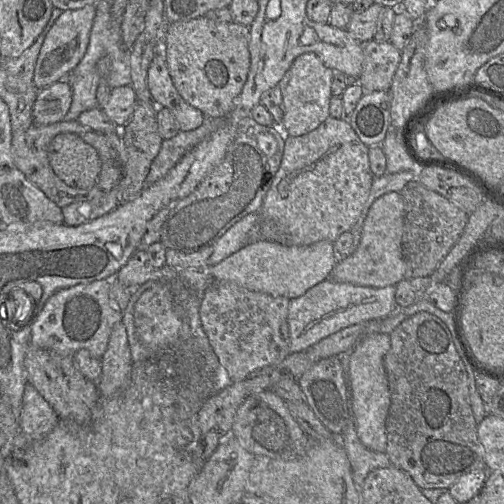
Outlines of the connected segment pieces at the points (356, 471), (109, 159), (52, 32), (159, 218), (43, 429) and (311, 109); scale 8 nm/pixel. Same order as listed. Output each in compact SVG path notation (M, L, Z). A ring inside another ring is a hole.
M349 416L348 425L339 439L345 449L352 471L352 478L361 485L368 473L376 468L388 468L391 463L386 452L374 452L359 440L353 418Z
M60 121L49 125L30 125L23 133L14 133L11 144L14 167L20 170L28 181L40 189L51 201L62 209L63 223L78 226L103 216L120 203L120 180L122 177L123 150L119 131L101 133L83 126L77 121ZM60 133L75 133L84 142L91 145L98 153L101 171L98 179L90 189L74 188L64 183L54 173L48 161L48 145Z
M91 4L80 9L63 11L57 18L43 41L35 64L33 83L37 89L65 80L70 71L80 62L87 49L95 13L96 6Z
M252 116L240 120L236 125L235 136L223 160L212 169L193 192L172 206L161 209L148 222L141 240L140 249L147 249L154 243L162 243L167 249L183 253L193 253L208 245L215 245L234 224L251 213L259 213L263 200L274 176L279 169L284 148L284 140L273 126L258 124Z
M27 383L17 420L18 432L32 437L33 440L42 439L56 427L59 420L50 404L31 384Z
M313 52L302 53L294 59L277 84L282 93L282 125L289 135L300 136L307 134L330 116L332 77L333 70L326 67Z

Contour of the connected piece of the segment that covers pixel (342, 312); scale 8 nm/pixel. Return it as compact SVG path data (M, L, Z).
M330 278L320 282L304 295L290 301L288 310L289 350L306 350L328 336L358 323L380 321L397 310L396 285L382 288L336 282Z

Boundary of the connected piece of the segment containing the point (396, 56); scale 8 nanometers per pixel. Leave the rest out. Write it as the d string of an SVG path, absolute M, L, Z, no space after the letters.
M374 39L363 44L364 60L362 64L362 73L358 82L364 88L365 92L388 91L391 87L394 74L401 61L401 51L398 50L390 41L377 42Z

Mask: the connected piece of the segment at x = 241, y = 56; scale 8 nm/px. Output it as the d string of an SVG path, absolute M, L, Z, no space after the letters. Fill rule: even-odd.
M199 17L189 21L179 21L175 23L169 23L164 30L165 39L165 59L167 67L173 81L175 88L181 97L189 103L191 106L200 110L206 118L226 118L232 111L235 105L235 99L239 96L244 83L246 82L249 68L250 68L250 53L249 53L249 27L241 24L237 24L233 21L229 23L215 22L206 17Z

